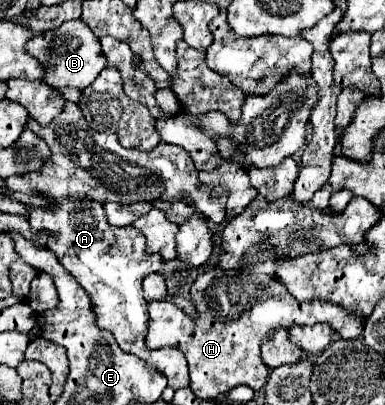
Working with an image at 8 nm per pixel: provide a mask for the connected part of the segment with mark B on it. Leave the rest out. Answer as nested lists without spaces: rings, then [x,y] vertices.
[[[81,19],[65,21],[65,25],[57,29],[43,31],[41,35],[33,37],[33,41],[29,41],[27,49],[29,53],[33,53],[33,57],[37,57],[37,61],[41,61],[41,65],[49,65],[49,73],[45,73],[45,83],[55,89],[63,89],[63,87],[85,89],[107,67],[99,39]]]

